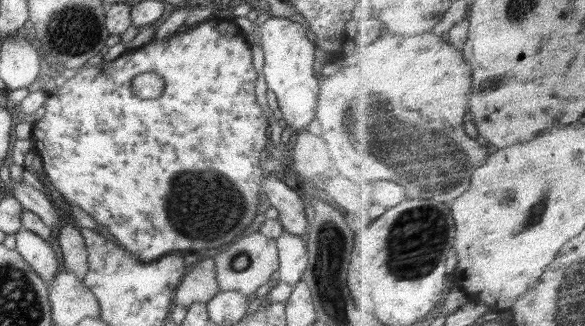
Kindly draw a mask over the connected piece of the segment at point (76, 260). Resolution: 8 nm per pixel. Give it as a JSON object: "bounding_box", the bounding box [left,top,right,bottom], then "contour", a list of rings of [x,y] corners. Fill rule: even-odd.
{"bounding_box":[57,224,88,281],"contour":[[[66,224],[61,226],[57,233],[65,269],[83,281],[88,272],[88,253],[80,229]]]}

